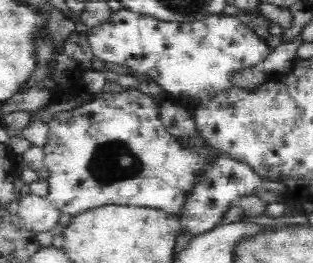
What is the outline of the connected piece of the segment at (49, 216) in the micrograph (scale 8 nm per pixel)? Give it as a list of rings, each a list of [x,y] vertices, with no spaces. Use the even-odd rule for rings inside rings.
[[[29,193],[18,198],[17,215],[23,226],[36,233],[51,231],[58,225],[60,211],[47,196]]]

